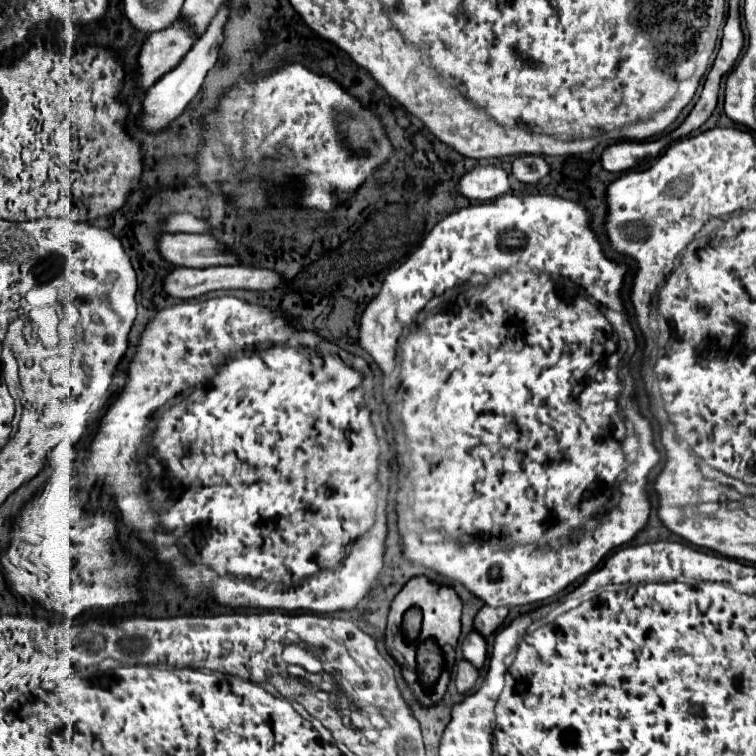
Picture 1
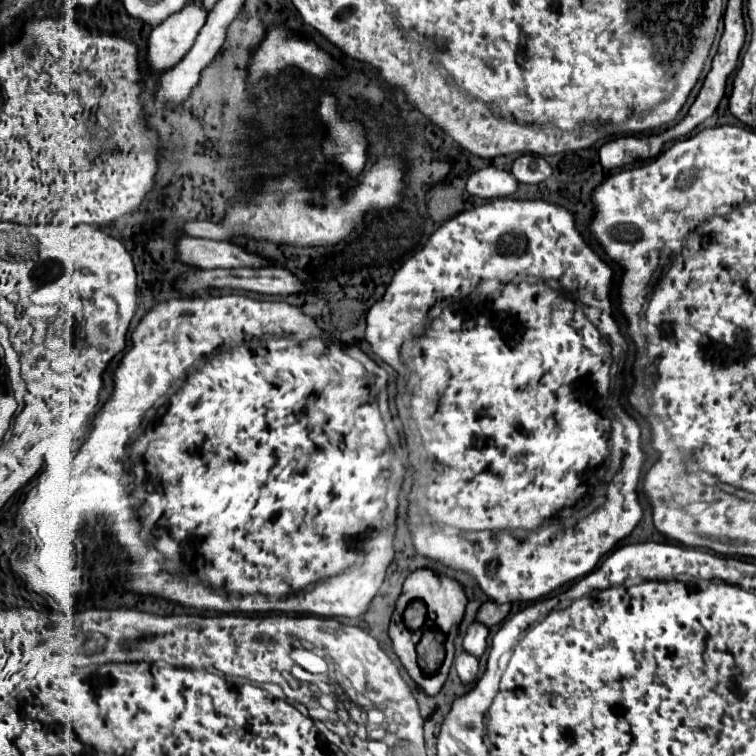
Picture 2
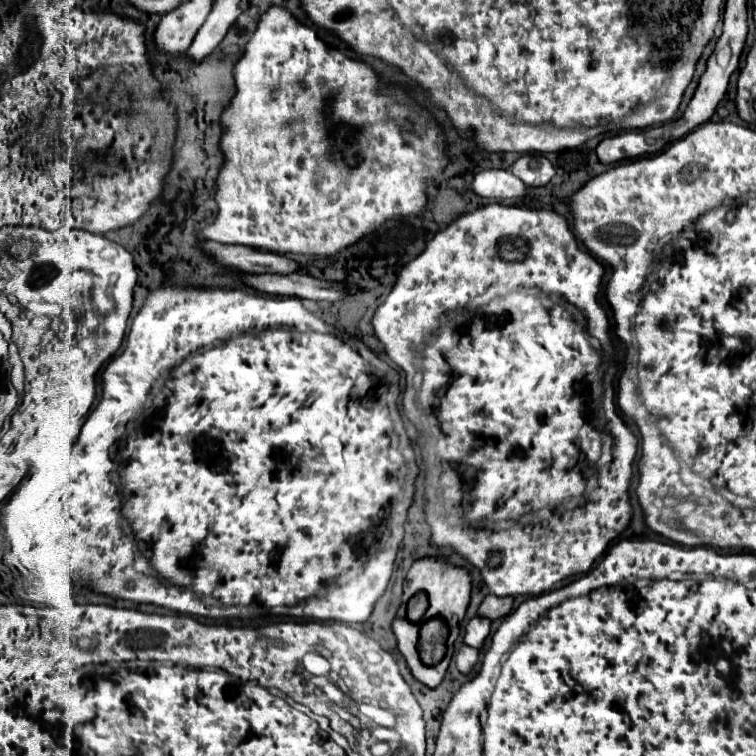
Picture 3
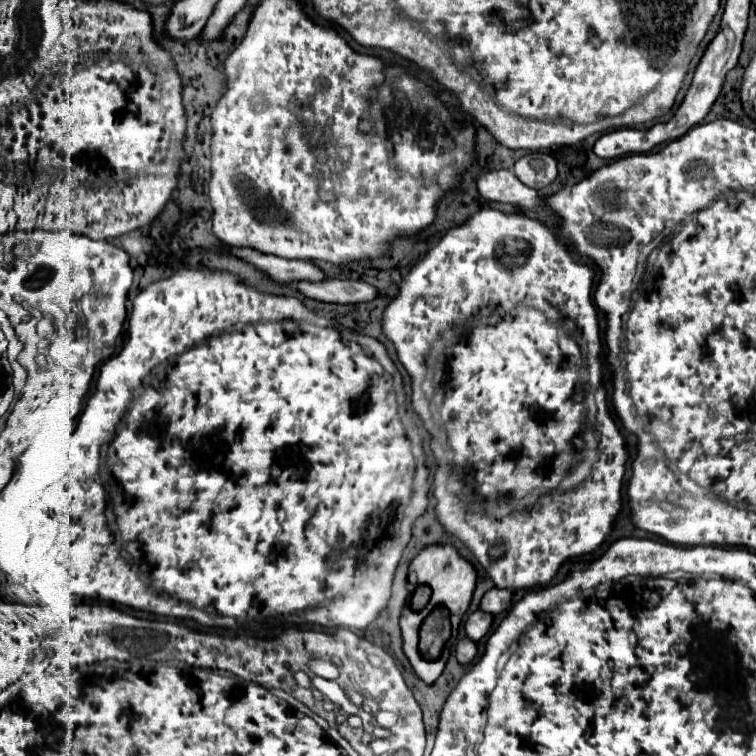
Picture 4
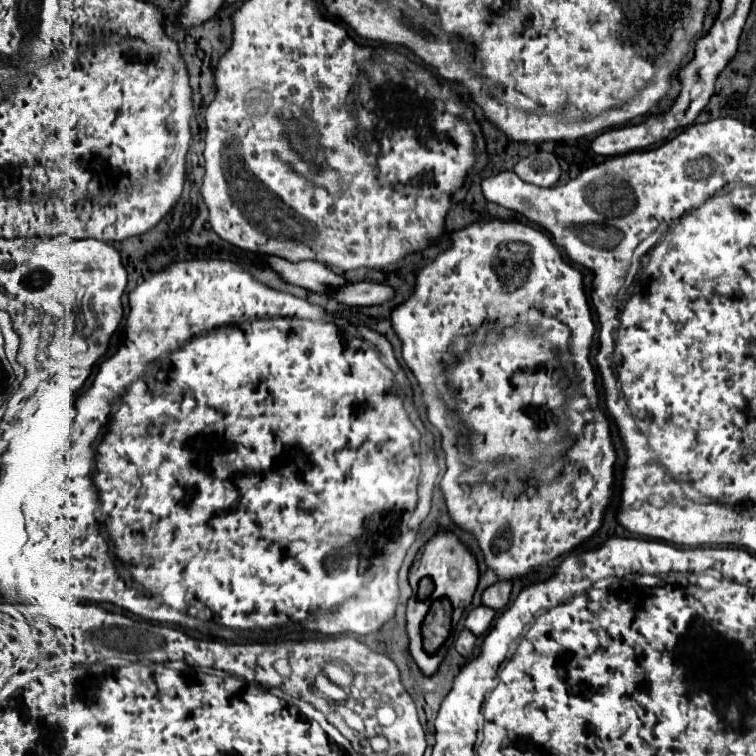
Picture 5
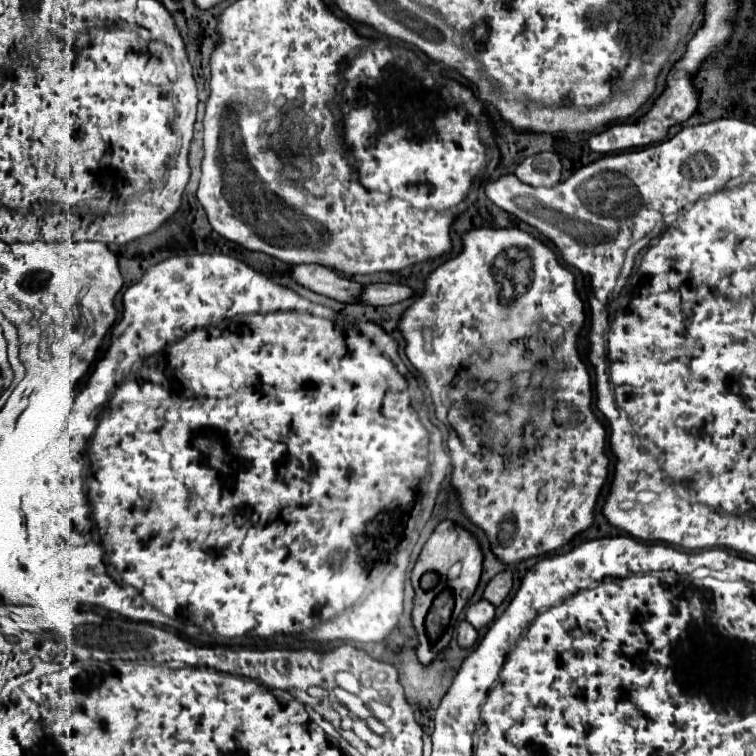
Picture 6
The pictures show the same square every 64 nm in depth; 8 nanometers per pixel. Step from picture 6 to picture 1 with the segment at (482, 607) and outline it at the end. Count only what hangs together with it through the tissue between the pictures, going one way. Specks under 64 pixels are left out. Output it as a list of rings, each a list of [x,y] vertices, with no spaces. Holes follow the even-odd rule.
[[[472,630],[464,642],[462,642],[462,652],[464,652],[464,658],[470,660],[476,668],[482,668],[484,660],[486,660],[486,640],[480,632]]]

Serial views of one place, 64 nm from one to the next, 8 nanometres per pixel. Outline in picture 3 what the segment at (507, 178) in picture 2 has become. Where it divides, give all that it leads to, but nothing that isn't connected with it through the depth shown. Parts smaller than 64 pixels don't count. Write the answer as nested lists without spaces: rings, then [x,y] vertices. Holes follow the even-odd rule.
[[[482,170],[476,174],[472,188],[478,196],[494,200],[524,198],[528,194],[528,188],[522,184],[522,180],[508,170]]]

